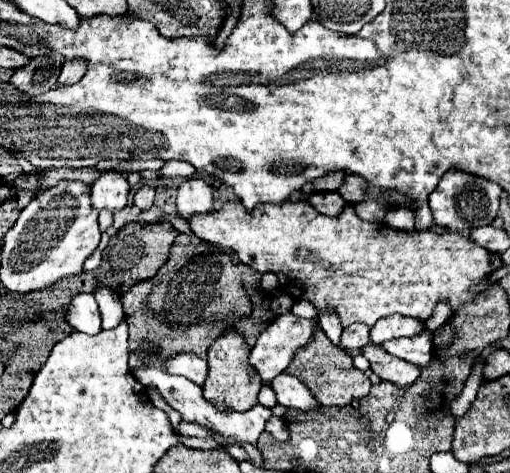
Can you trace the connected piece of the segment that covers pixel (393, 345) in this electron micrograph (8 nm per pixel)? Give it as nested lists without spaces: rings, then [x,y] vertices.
[[[421,329],[421,333],[417,333],[417,337],[401,337],[401,339],[391,339],[387,343],[383,343],[385,351],[405,359],[413,365],[427,365],[431,351],[433,351],[433,333],[429,333],[427,329]]]

